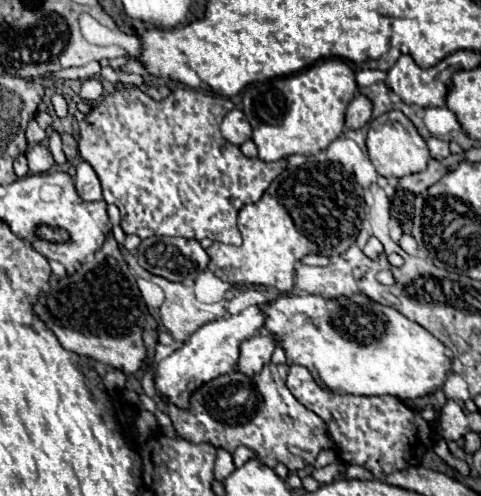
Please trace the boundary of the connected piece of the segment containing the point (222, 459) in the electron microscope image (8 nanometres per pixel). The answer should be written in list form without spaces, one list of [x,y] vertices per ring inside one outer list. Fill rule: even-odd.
[[[218,448],[216,452],[218,454],[216,454],[216,470],[214,470],[214,474],[216,474],[216,480],[222,480],[224,476],[228,476],[228,472],[232,472],[234,464],[232,464],[230,452],[226,452],[224,448]]]

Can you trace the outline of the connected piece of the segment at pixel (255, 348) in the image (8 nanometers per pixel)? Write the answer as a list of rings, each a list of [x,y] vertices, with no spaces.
[[[266,332],[254,334],[252,338],[240,344],[240,358],[238,358],[236,370],[244,376],[260,374],[264,364],[270,362],[274,348],[276,348],[276,342]]]

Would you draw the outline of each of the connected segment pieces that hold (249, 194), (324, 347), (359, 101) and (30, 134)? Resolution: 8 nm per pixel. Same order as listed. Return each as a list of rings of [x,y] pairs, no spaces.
[[[178,86],[168,98],[156,102],[140,88],[118,88],[102,98],[102,102],[80,122],[79,155],[94,168],[102,182],[104,200],[116,204],[122,214],[122,230],[140,238],[150,236],[182,236],[210,238],[222,244],[242,244],[236,216],[244,204],[260,200],[268,184],[286,168],[286,160],[264,162],[246,158],[238,146],[220,134],[220,122],[234,104],[228,98],[204,94]]]
[[[356,294],[344,300],[328,300],[322,296],[278,296],[272,302],[260,306],[266,316],[264,330],[284,348],[288,364],[304,364],[316,370],[323,386],[338,394],[364,394],[382,396],[390,394],[400,400],[420,398],[442,388],[446,376],[452,372],[452,362],[444,354],[444,344],[434,338],[426,328],[408,320],[390,306],[376,304],[364,294]]]
[[[358,94],[348,106],[346,126],[352,130],[358,130],[370,120],[370,116],[372,116],[372,102],[364,94]]]
[[[32,118],[30,122],[28,122],[28,126],[26,126],[26,140],[28,142],[42,142],[46,138],[46,132],[36,124],[36,120]]]

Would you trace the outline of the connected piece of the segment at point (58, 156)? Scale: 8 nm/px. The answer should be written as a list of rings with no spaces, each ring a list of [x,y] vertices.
[[[50,132],[50,136],[48,136],[48,148],[50,148],[50,152],[52,152],[52,156],[54,156],[54,160],[56,160],[58,164],[64,164],[64,162],[66,162],[64,152],[62,152],[60,132]]]

